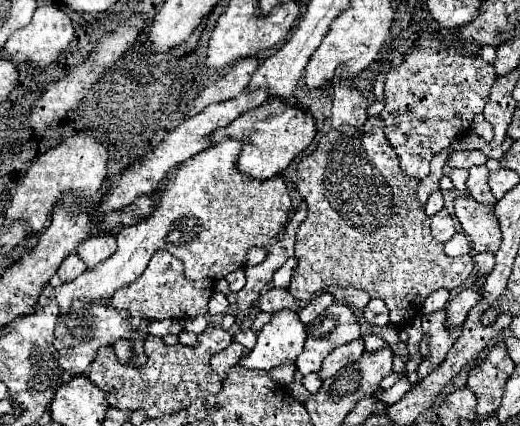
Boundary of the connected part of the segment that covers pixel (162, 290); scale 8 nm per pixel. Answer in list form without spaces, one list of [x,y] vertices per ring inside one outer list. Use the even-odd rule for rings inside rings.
[[[157,251],[143,275],[117,289],[115,295],[109,299],[109,303],[115,309],[125,309],[131,313],[131,321],[135,329],[139,327],[139,319],[185,319],[185,317],[197,317],[197,315],[207,315],[207,303],[214,292],[214,282],[211,279],[200,281],[189,281],[183,275],[183,263],[175,259],[169,251]]]

